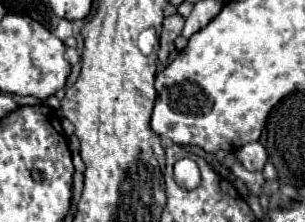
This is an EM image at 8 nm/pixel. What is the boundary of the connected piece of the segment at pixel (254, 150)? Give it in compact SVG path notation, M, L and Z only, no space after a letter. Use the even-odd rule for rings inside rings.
M248 143L242 149L236 151L238 161L248 169L248 171L262 171L268 155L262 143Z

